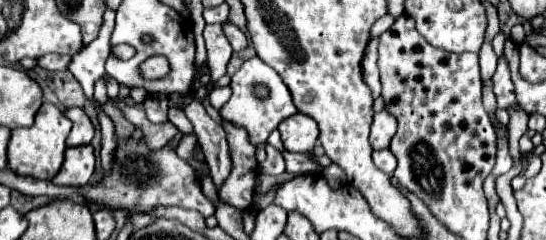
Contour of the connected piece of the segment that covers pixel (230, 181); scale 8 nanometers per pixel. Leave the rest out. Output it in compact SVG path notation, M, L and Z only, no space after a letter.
M223 124L223 128L227 132L229 156L233 168L227 180L221 184L217 198L219 202L231 204L239 210L249 210L253 204L253 194L259 174L259 166L255 160L255 146L249 142L249 134L245 128L231 124Z

